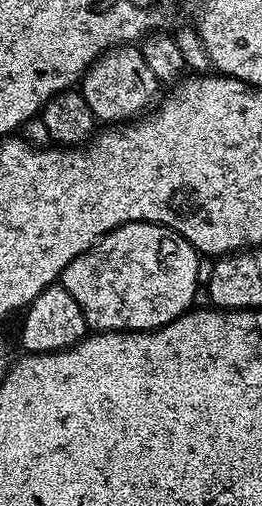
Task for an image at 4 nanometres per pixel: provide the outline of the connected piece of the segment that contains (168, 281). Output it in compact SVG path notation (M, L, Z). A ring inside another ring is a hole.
M137 221L116 227L88 251L76 255L76 259L64 267L60 283L68 295L80 303L80 311L84 311L84 319L91 330L99 333L146 333L149 329L164 327L190 312L195 304L194 296L200 293L198 261L198 250L174 229Z

